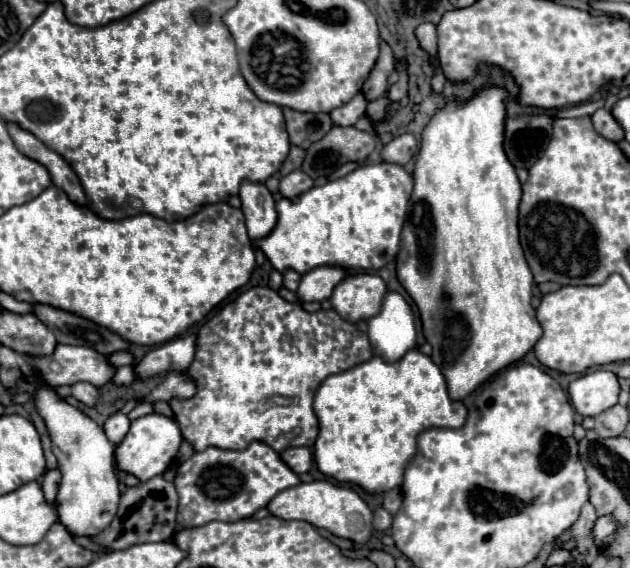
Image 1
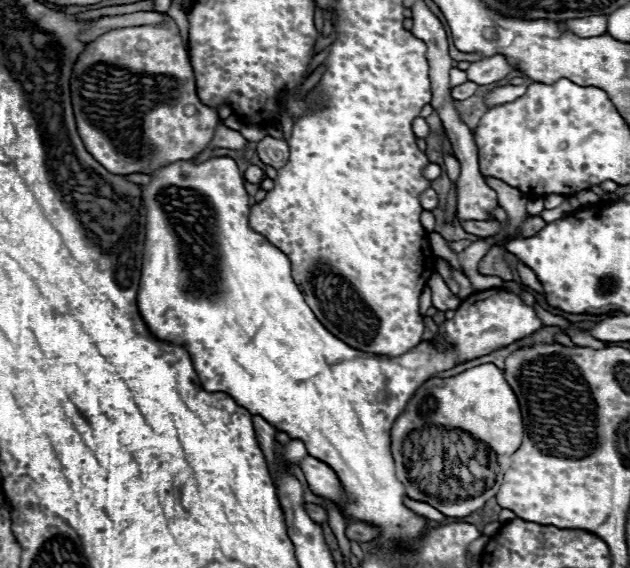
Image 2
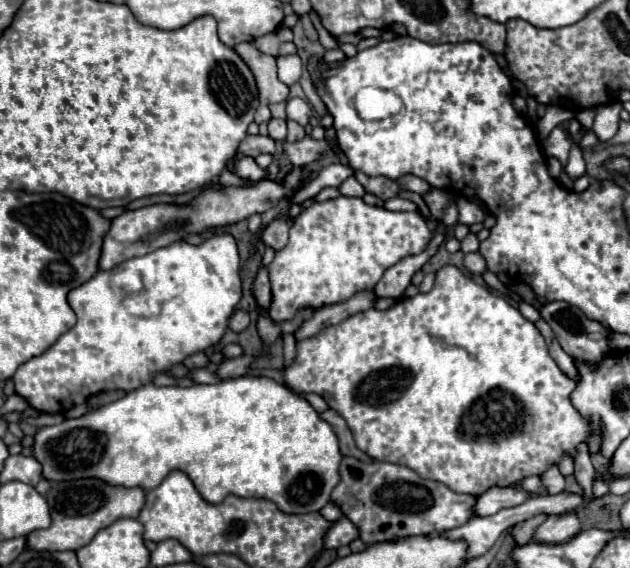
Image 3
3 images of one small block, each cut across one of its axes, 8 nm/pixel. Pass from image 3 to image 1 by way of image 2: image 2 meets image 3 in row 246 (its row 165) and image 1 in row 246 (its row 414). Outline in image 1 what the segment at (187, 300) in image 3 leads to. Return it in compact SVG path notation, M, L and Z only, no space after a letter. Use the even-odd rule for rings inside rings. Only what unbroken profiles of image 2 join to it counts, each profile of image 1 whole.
M388 162L358 166L344 178L338 178L318 188L310 188L298 200L288 200L288 198L278 200L276 228L266 238L256 240L254 246L260 246L264 250L264 254L278 272L294 268L296 272L304 274L318 266L338 266L344 270L378 270L388 262L392 262L394 256L398 254L398 238L401 238L410 192L412 192L412 176L403 166Z

